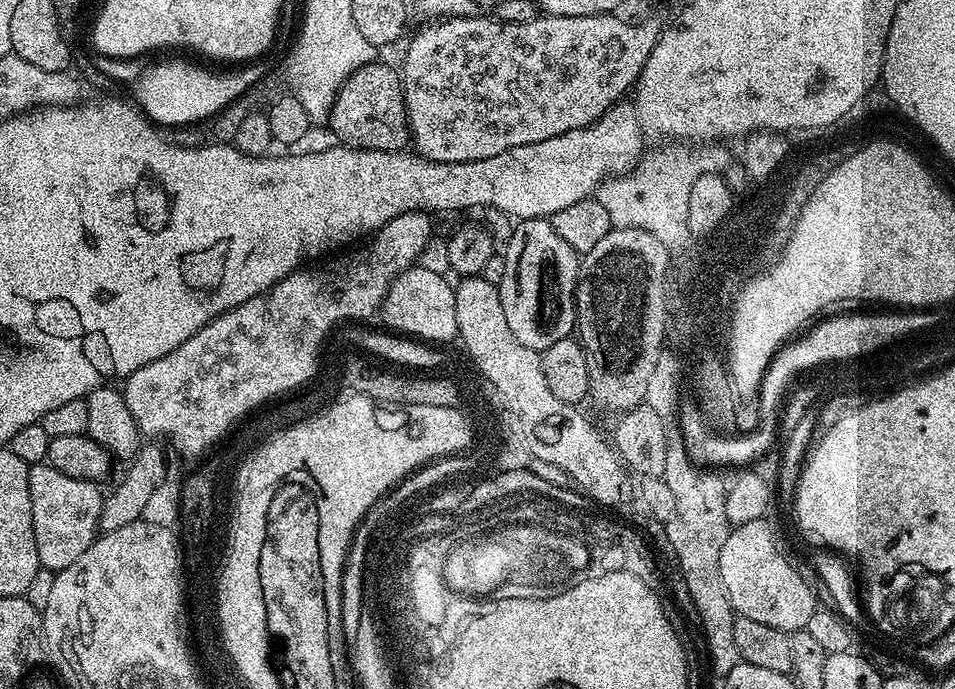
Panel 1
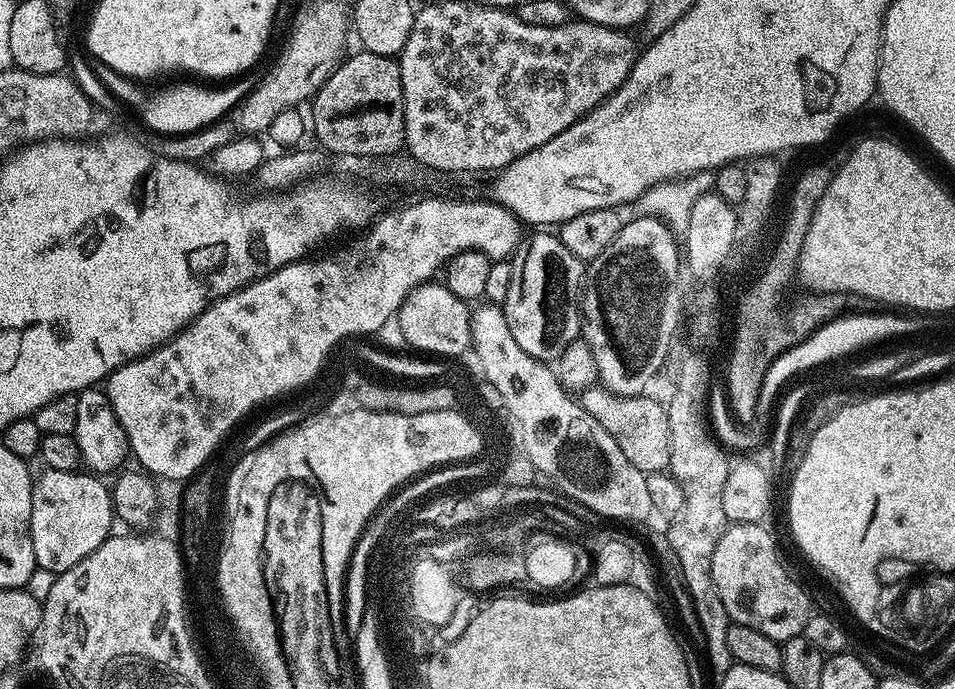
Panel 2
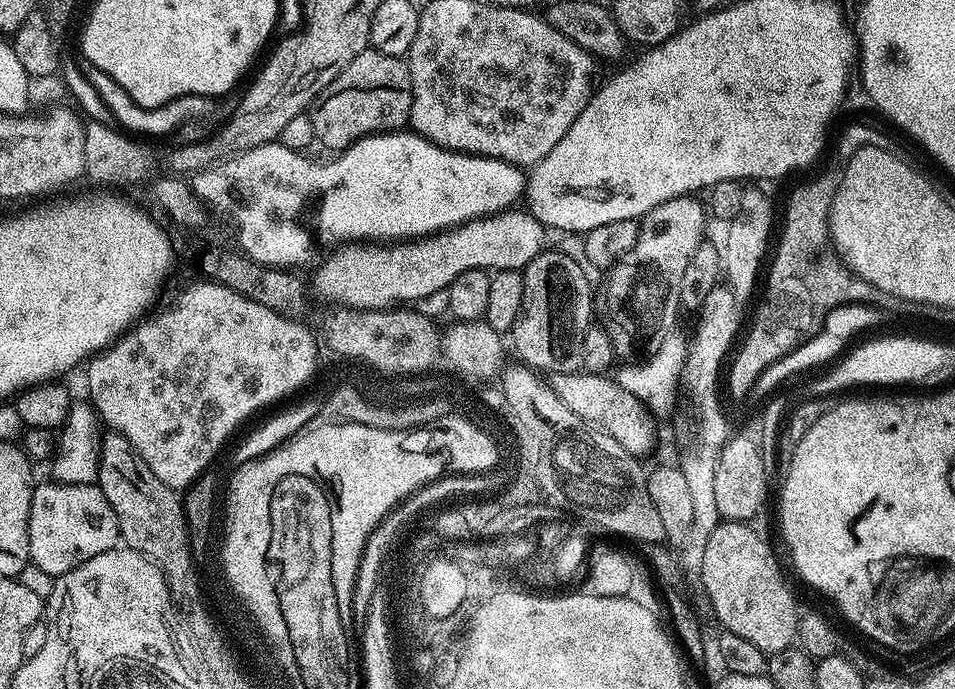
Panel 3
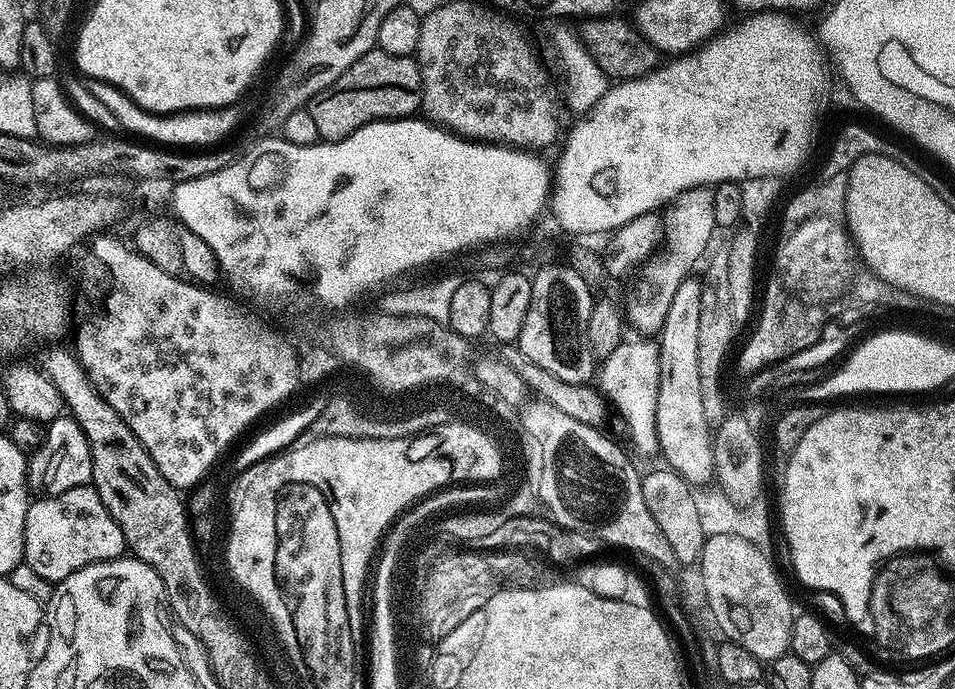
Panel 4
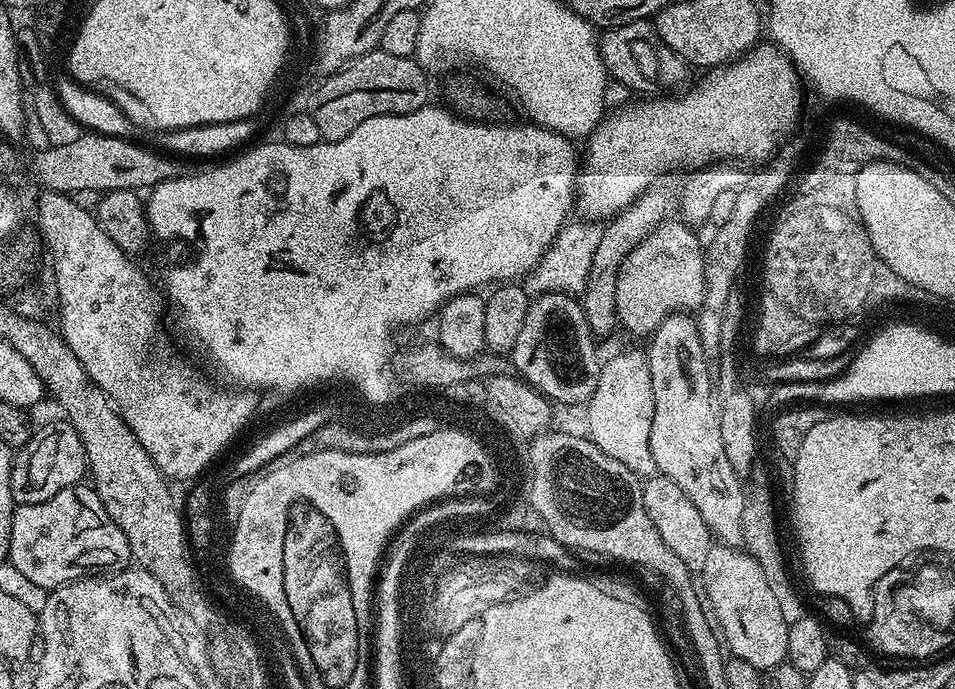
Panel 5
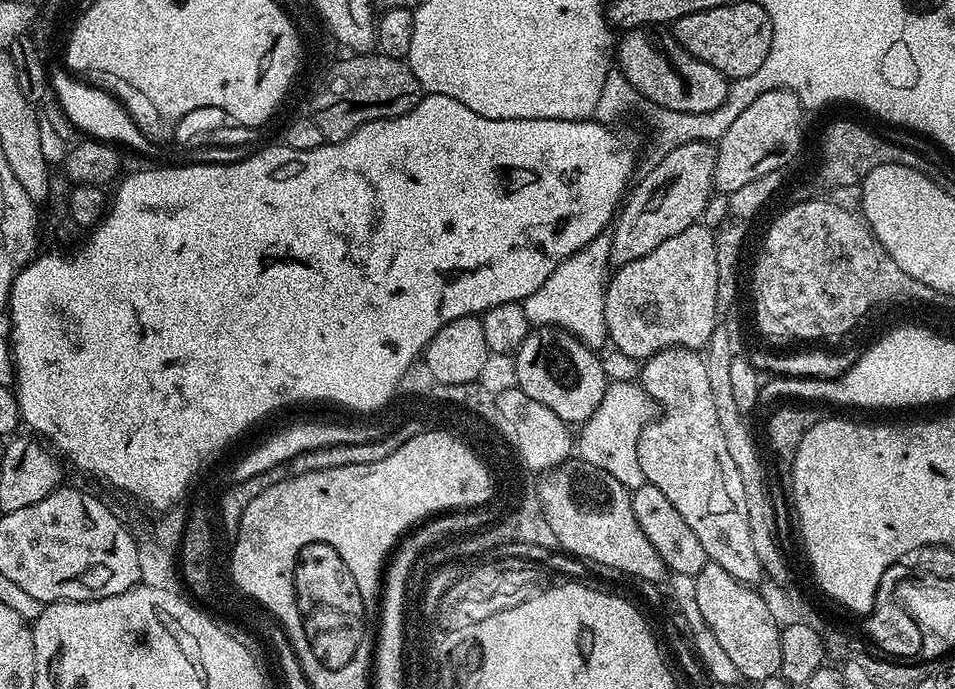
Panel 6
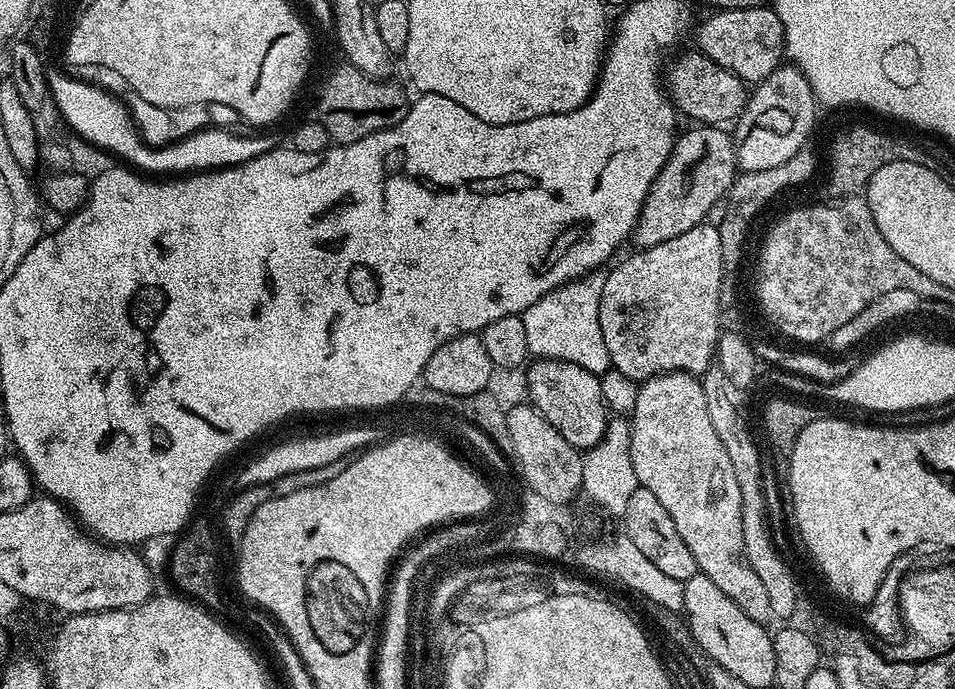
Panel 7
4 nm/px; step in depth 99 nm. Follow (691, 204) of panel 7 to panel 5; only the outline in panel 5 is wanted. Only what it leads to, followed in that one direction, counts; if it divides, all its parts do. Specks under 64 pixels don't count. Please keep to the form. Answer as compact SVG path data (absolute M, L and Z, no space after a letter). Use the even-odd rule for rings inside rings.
M661 178L651 184L647 190L628 208L623 208L604 224L602 240L598 243L597 252L590 263L588 277L582 293L582 303L586 322L590 326L593 337L608 336L612 331L617 331L616 319L616 283L618 270L622 262L645 238L660 224L673 219L680 210L681 185L675 184L669 178Z

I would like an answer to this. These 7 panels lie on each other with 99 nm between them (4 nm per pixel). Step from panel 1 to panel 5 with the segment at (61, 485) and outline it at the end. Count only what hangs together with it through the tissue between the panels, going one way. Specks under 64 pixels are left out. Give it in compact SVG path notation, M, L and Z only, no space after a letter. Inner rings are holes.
M87 483L58 490L58 494L46 498L46 502L15 505L8 561L37 586L51 590L81 579L89 570L99 569L96 568L99 564L104 570L123 570L129 567L131 560L132 551L126 542L126 534L118 530L114 518L106 514L96 489Z

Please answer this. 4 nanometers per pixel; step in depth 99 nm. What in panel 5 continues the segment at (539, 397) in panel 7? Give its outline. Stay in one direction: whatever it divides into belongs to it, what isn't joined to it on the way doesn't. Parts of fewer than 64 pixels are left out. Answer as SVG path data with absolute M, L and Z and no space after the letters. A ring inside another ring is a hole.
M542 293L528 305L518 342L510 353L510 364L517 368L513 369L527 384L549 401L557 405L583 405L594 394L602 367L602 356L596 353L595 343L597 341L586 322L583 303L575 295Z

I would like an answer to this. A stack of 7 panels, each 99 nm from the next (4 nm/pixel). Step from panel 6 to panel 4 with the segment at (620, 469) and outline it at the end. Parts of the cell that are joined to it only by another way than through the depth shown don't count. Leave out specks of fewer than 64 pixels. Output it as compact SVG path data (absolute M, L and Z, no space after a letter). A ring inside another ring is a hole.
M652 338L625 339L598 368L598 388L606 400L624 415L632 440L640 452L656 452L656 407L660 394L660 346Z

